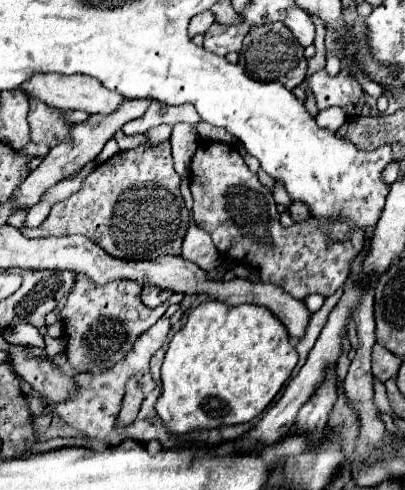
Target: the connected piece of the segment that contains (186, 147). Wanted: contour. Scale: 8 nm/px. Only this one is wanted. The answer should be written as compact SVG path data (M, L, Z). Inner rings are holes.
M176 124L172 130L172 156L174 156L174 170L180 178L188 178L190 170L190 156L194 156L194 148L198 148L198 134L190 124Z

